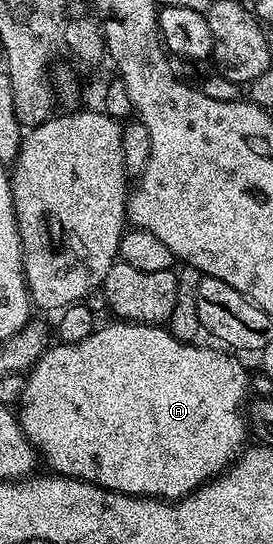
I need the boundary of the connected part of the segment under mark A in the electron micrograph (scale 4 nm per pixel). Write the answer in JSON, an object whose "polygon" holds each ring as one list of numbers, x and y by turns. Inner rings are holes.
{"polygon":[[121,319,111,322,111,325,106,325,103,329,102,326,95,328,94,333,88,335,88,339,80,339,80,343,55,344,39,357,25,378,27,381,22,389,22,406,16,409,20,431,38,450,41,460,45,464,47,461,54,468,51,470,55,474,75,477,78,481,87,481,114,493,127,493,130,497,156,497,169,502,177,501,179,497,187,497,189,493,205,485,211,477,218,476,247,444,248,421,244,416,244,406,248,401,246,388,249,387,250,381,246,378,246,369,236,358,229,357,234,356,229,352,221,348,209,349,208,346,202,345,203,343,176,339,169,328,162,325,140,325,136,321]]}

